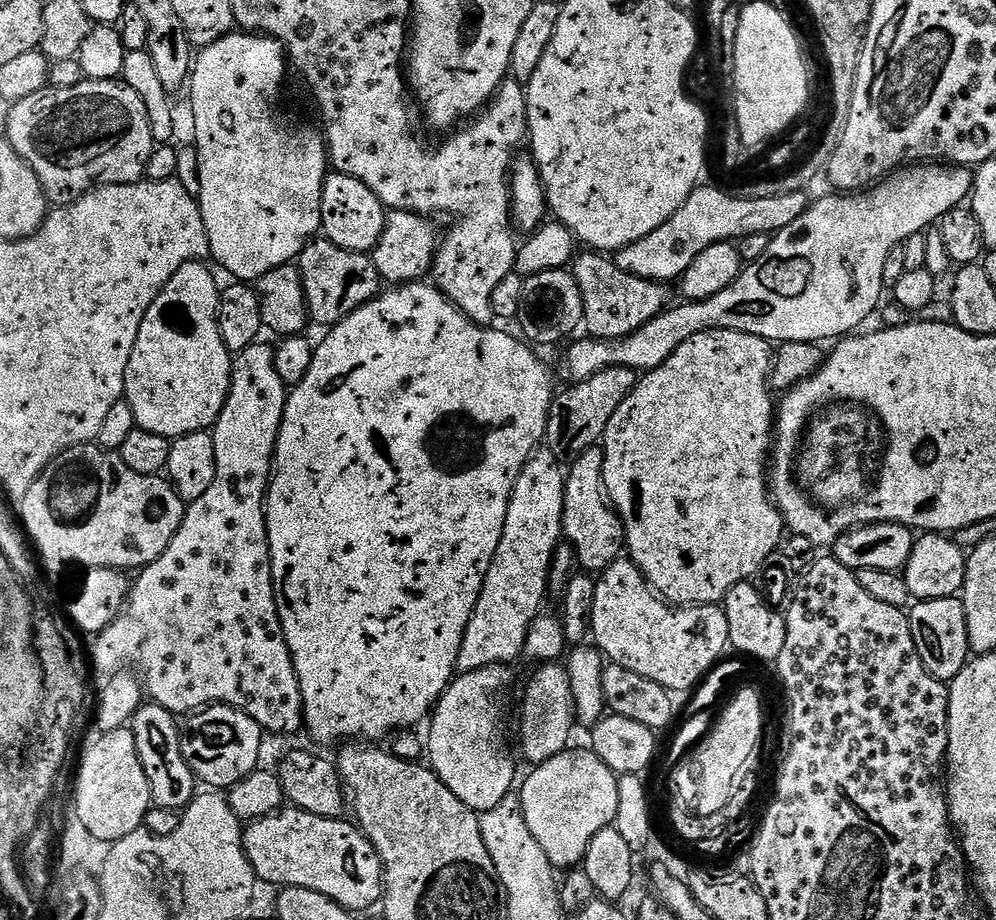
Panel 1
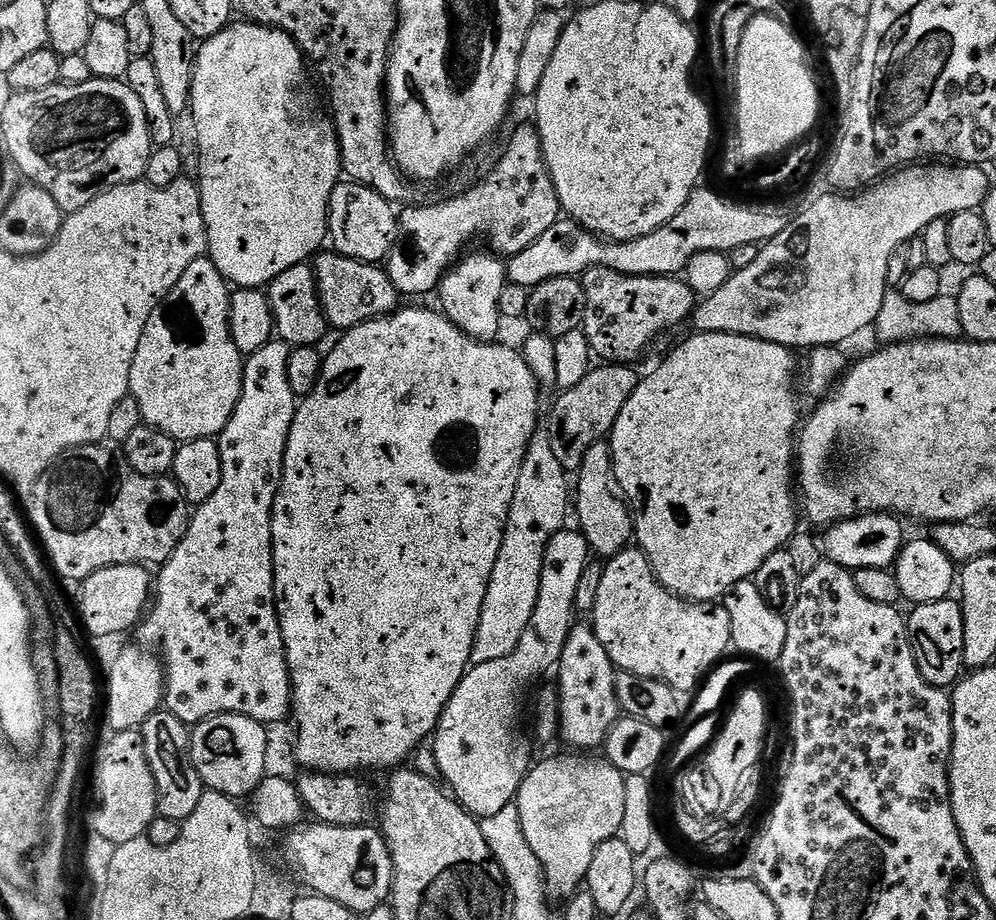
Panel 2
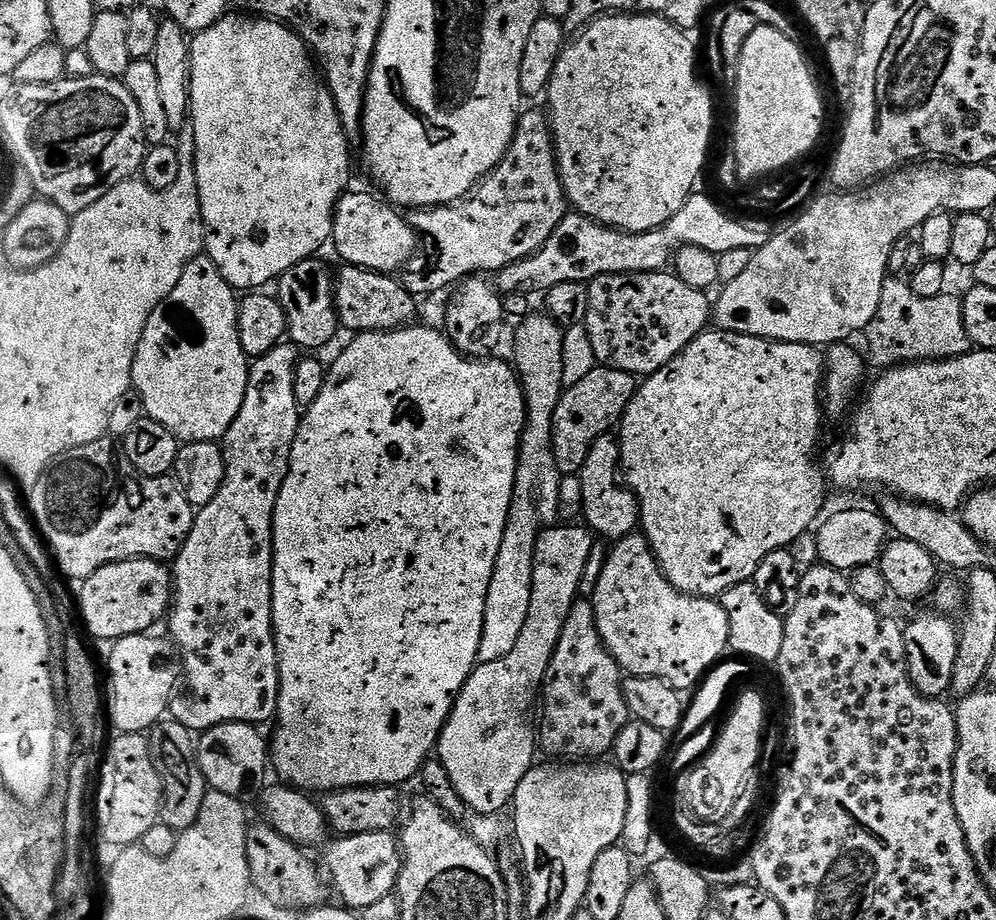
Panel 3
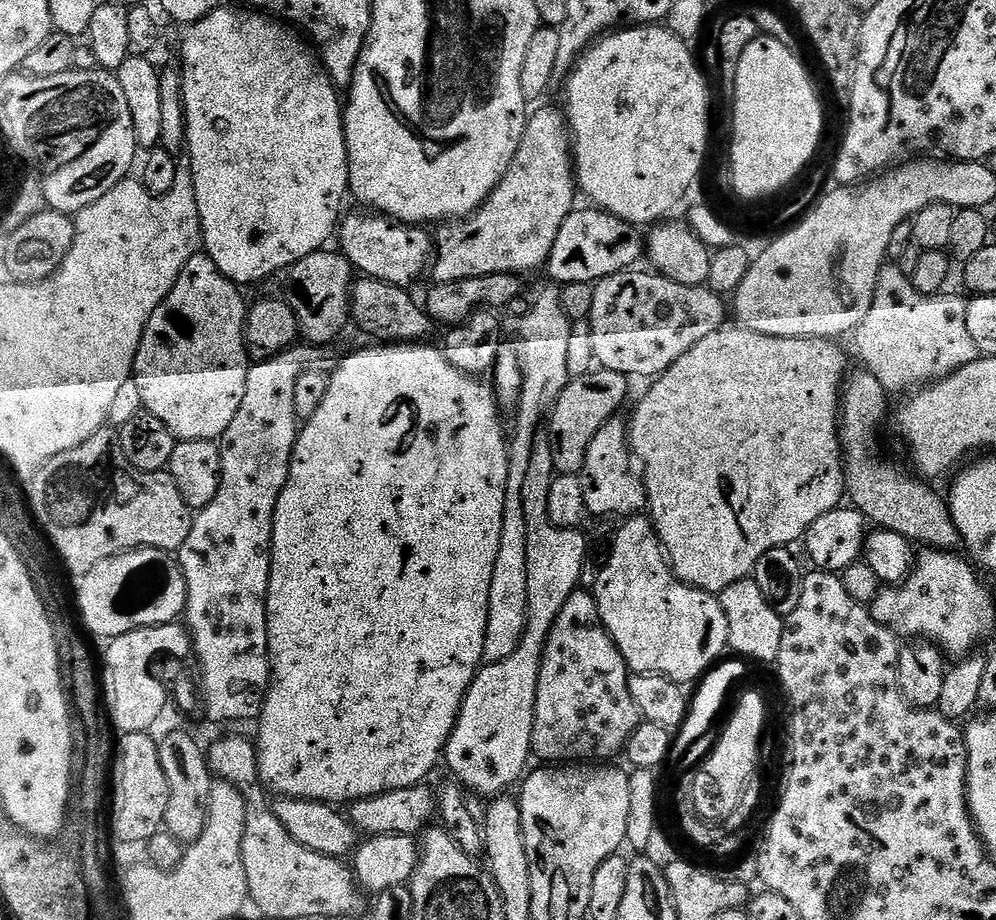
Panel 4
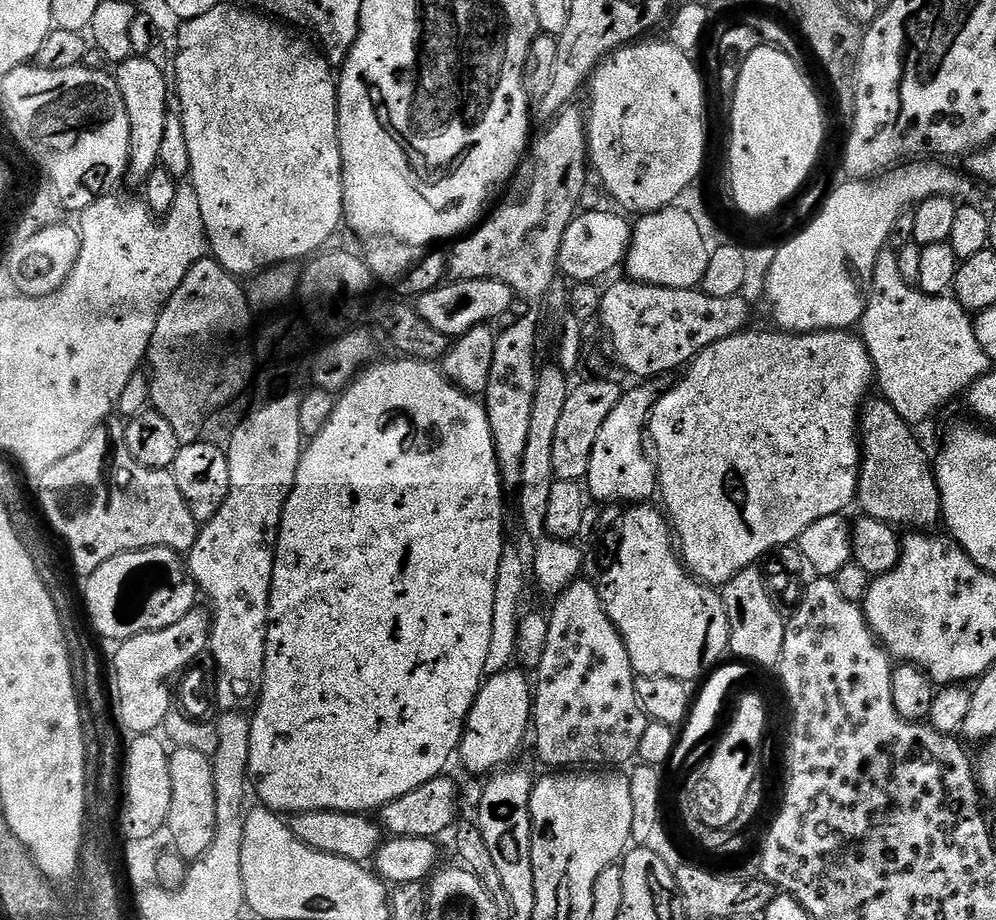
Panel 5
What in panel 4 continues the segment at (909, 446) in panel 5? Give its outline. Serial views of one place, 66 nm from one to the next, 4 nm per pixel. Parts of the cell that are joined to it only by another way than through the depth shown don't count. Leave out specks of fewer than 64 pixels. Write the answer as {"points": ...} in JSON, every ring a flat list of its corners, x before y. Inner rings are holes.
{"points":[[856,366,848,370,841,389,839,430,847,497,856,511,881,531,902,534,913,545,922,548,955,551,960,544,960,535,954,526,947,499,932,490,927,481,906,474,874,453,875,437,886,418,888,400,885,388,867,368]]}

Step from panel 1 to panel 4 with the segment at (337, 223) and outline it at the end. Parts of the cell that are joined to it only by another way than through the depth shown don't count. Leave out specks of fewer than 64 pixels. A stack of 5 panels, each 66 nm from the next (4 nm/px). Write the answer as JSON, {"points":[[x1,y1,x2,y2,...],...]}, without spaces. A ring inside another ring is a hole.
{"points":[[363,211,343,217,338,225,339,251,351,262,361,277,411,289,420,275,429,271,434,260,434,240,423,227,401,224,391,218,381,218]]}

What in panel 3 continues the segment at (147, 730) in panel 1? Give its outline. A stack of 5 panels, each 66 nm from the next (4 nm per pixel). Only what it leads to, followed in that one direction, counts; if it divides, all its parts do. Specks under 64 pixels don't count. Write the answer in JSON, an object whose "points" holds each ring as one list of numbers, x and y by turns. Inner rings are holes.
{"points":[[165,718,151,729,150,743,154,766,164,787,164,805,160,807,161,821,172,827,177,834,185,832,190,826,194,826,194,822,198,822,198,812,202,810,206,791,206,781,196,761,194,734,177,720]]}

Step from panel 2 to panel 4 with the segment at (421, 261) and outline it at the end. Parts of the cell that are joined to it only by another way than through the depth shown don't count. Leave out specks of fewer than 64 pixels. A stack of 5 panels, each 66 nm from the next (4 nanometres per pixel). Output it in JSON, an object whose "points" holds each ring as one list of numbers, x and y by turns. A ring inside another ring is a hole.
{"points":[[559,107,540,108,537,112,535,109,528,117,526,130,522,130,522,142,518,142,518,154,514,154,514,162,510,162,502,182,488,195,488,201,471,216,466,216,462,220,441,223,435,229,434,263,430,268,430,276,433,276,433,281,436,284,449,284,466,278,478,278,490,274,510,274,511,276,523,277,524,272,536,272,539,268,541,271,547,265,550,250,554,250,554,241,558,238,558,230,562,230,562,222,566,222,568,215,577,207,576,196,578,197,578,185,576,183,576,169,572,163,572,134,568,130,568,117]]}

